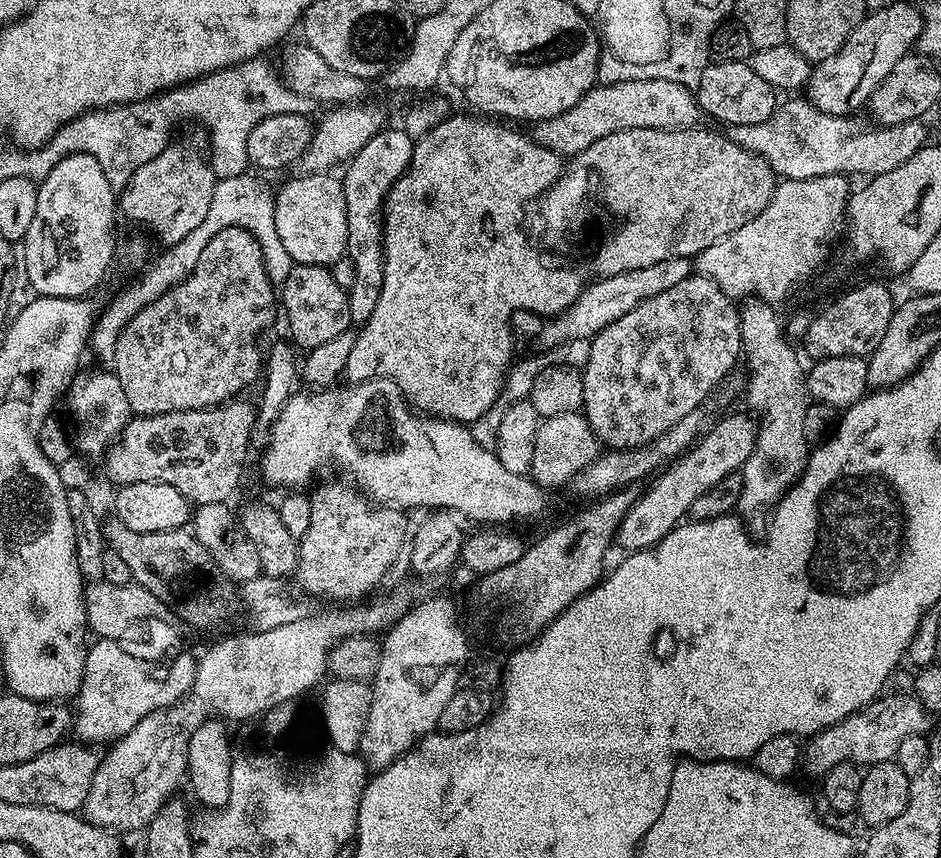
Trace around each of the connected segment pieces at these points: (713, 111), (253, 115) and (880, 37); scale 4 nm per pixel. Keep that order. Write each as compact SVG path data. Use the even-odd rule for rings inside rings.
M720 60L709 62L702 70L702 78L694 89L694 95L704 109L716 119L721 120L724 126L741 124L750 126L754 122L766 122L770 114L778 106L777 89L772 88L752 68L751 63L743 60Z
M260 58L244 60L233 68L223 68L199 80L189 80L148 100L86 112L69 124L62 125L44 147L31 149L30 156L41 164L41 169L47 170L76 152L90 154L98 166L102 166L106 182L110 182L114 191L120 194L138 166L146 166L146 162L158 158L158 154L162 154L162 150L172 143L176 123L192 119L201 120L208 127L206 136L210 141L210 163L217 177L242 174L250 168L248 135L254 126L258 126L258 122L262 122L262 118L291 112L307 113L310 108L310 101L292 91L264 62Z
M888 2L883 8L869 11L860 21L860 25L850 34L850 38L846 38L844 45L830 58L819 61L813 67L806 85L807 99L812 101L815 108L826 114L851 117L855 113L852 112L855 108L862 107L863 109L865 107L866 102L874 94L875 88L894 70L894 66L897 66L899 60L913 51L914 45L919 41L924 29L924 22L921 9L919 7L916 9L912 4Z

